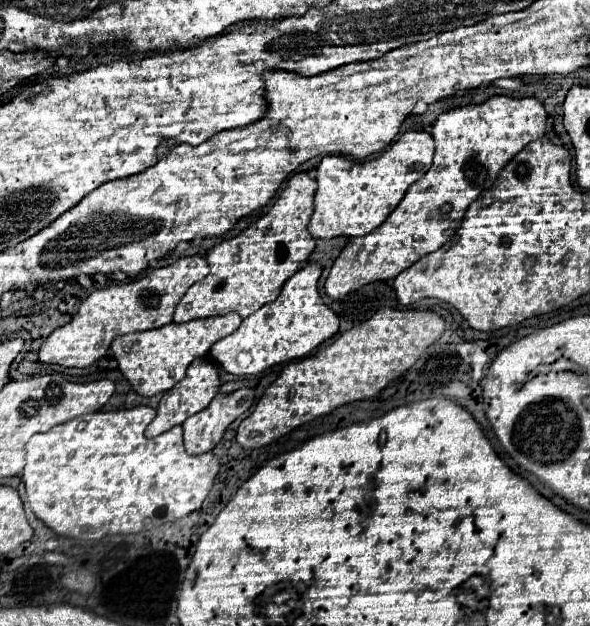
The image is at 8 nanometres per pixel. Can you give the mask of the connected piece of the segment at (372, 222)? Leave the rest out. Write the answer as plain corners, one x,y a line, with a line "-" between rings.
406,131
394,145
390,145
378,157
366,159
366,161
354,161
342,155
326,155
316,169
318,191
316,191
316,209
308,225
310,235
314,239
332,239
340,235
362,237
372,233
396,209
406,189
428,173
428,169
432,167
432,157
434,157
434,139
430,133
424,133
424,131

